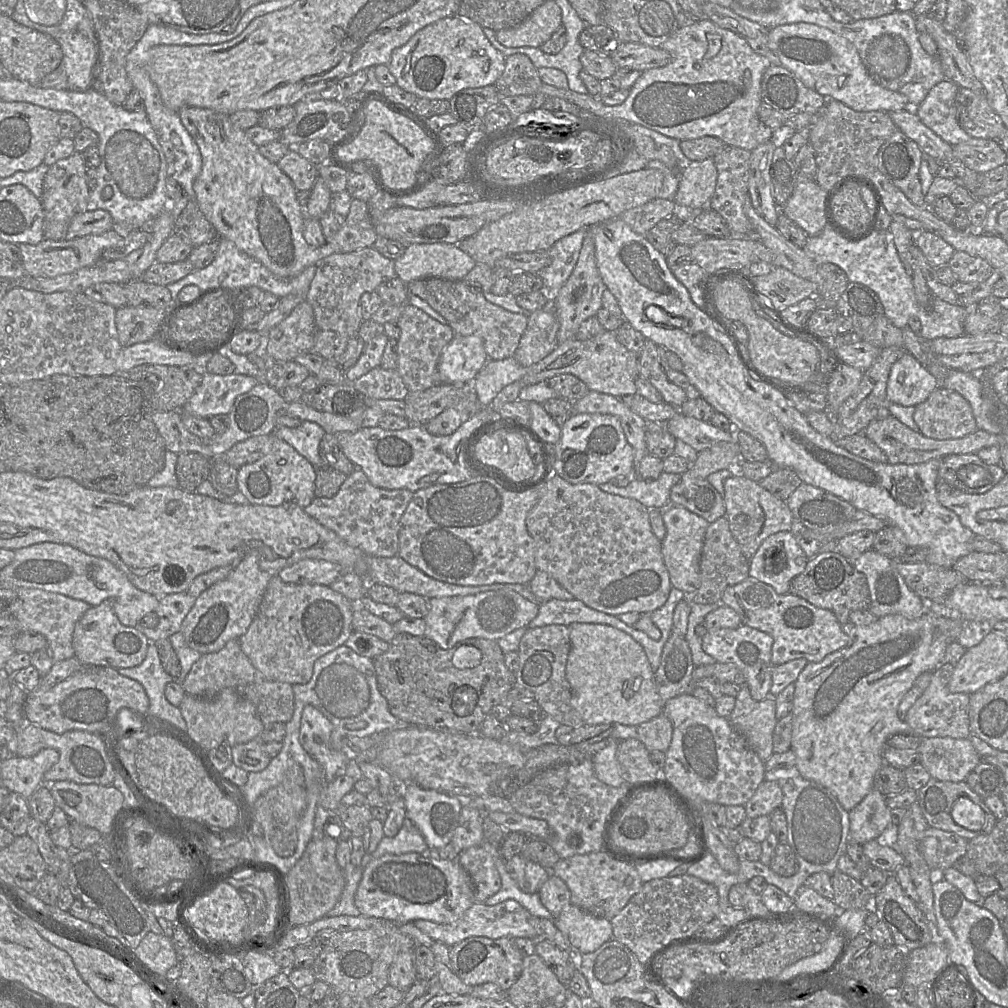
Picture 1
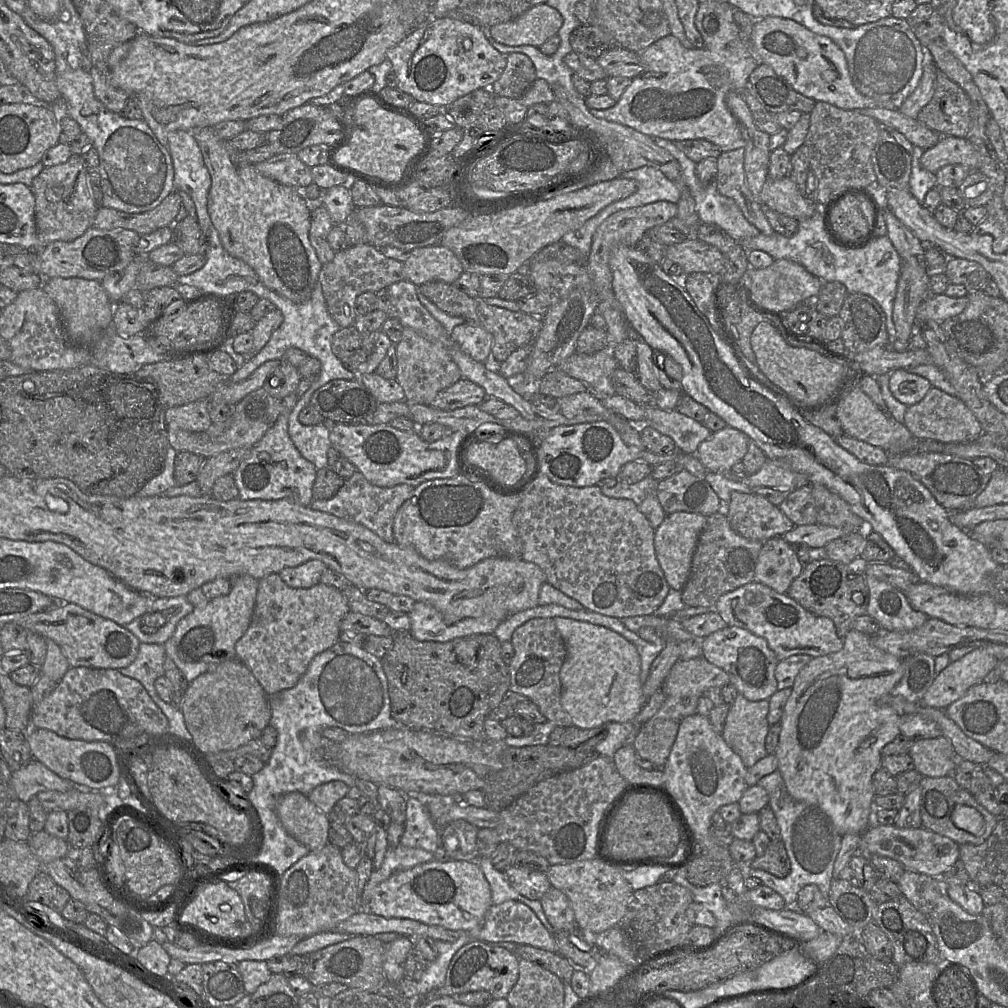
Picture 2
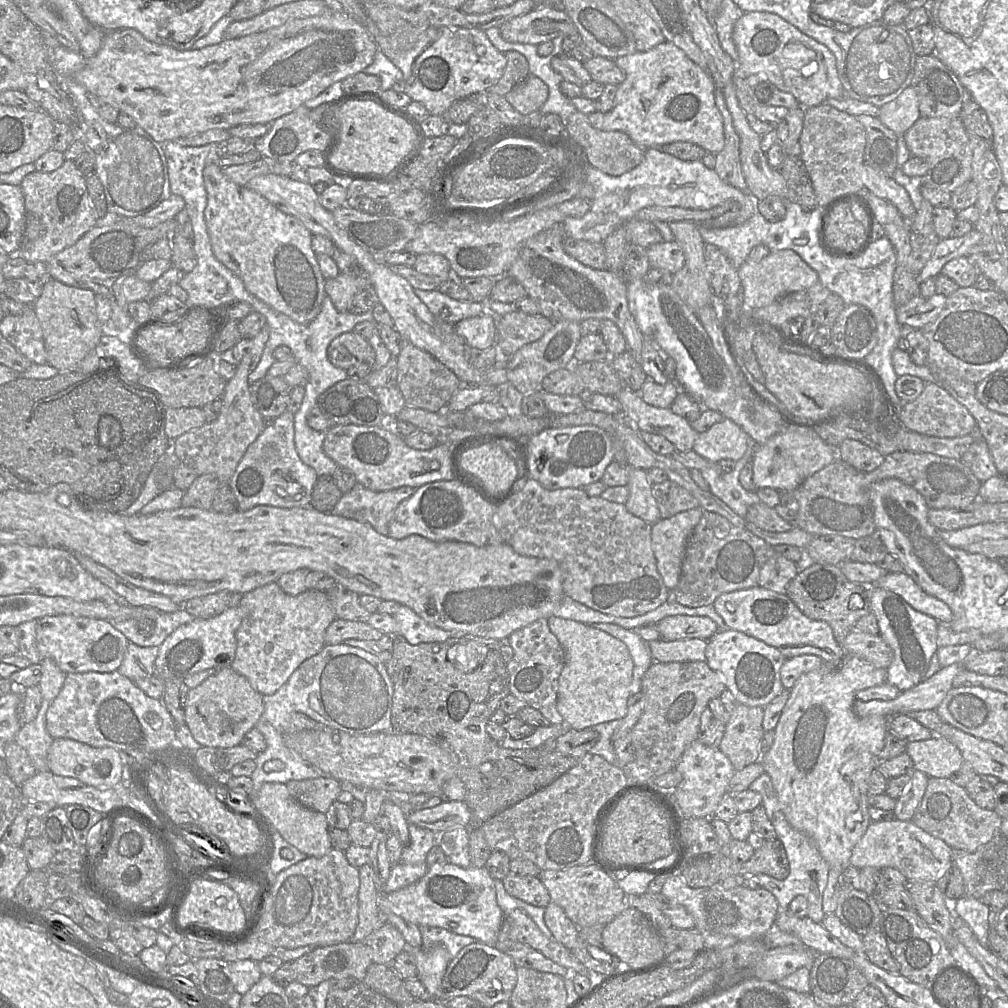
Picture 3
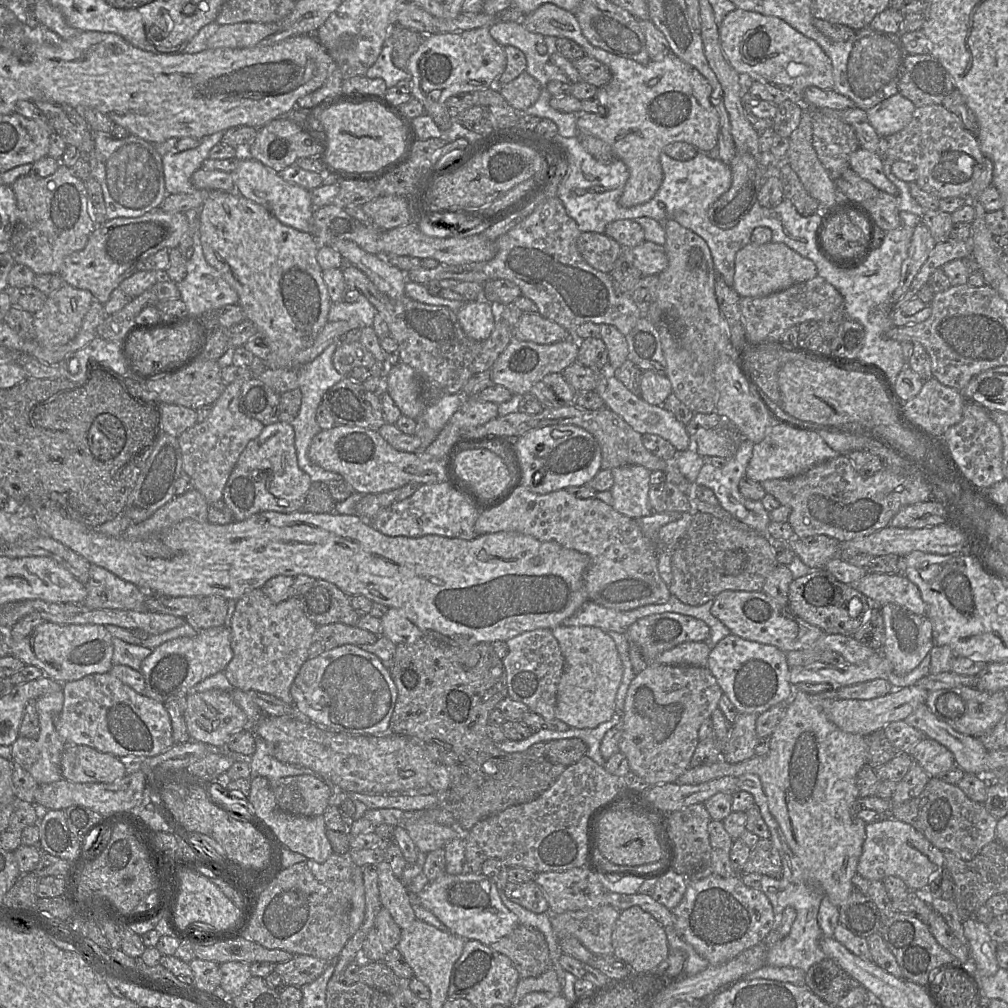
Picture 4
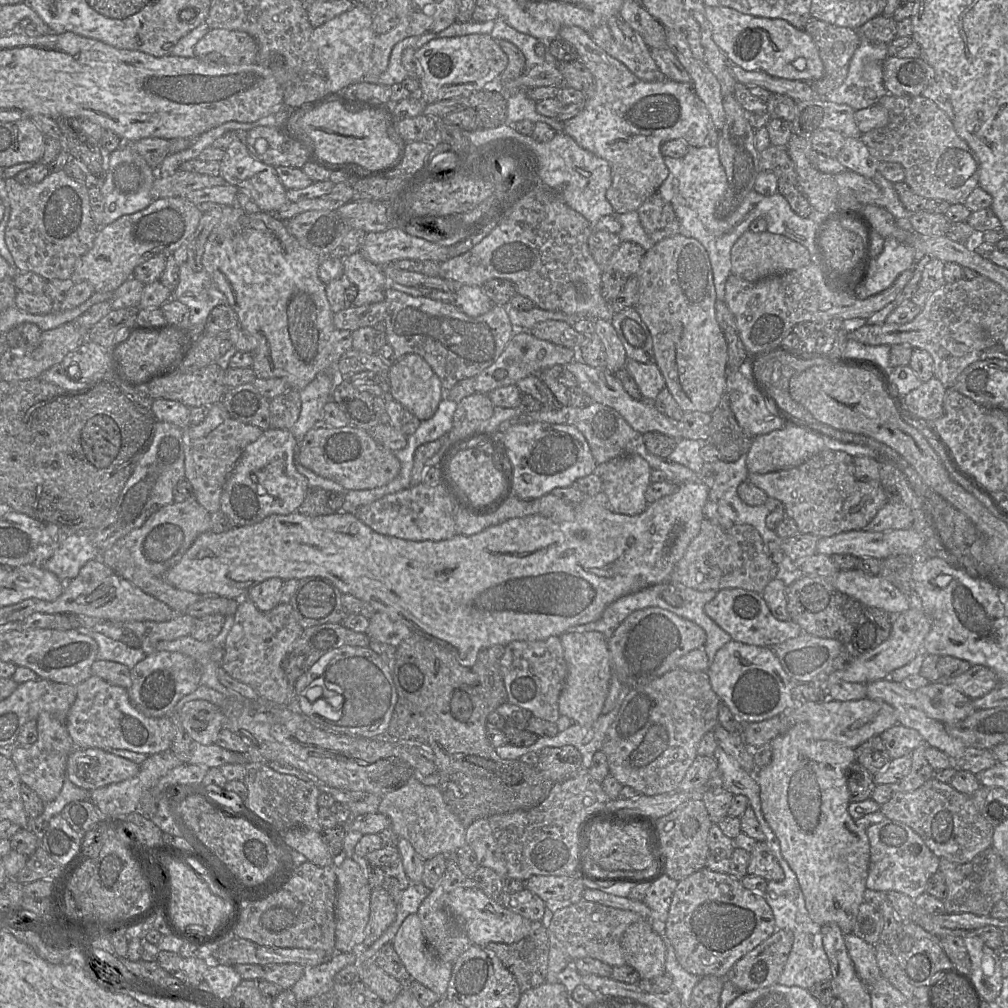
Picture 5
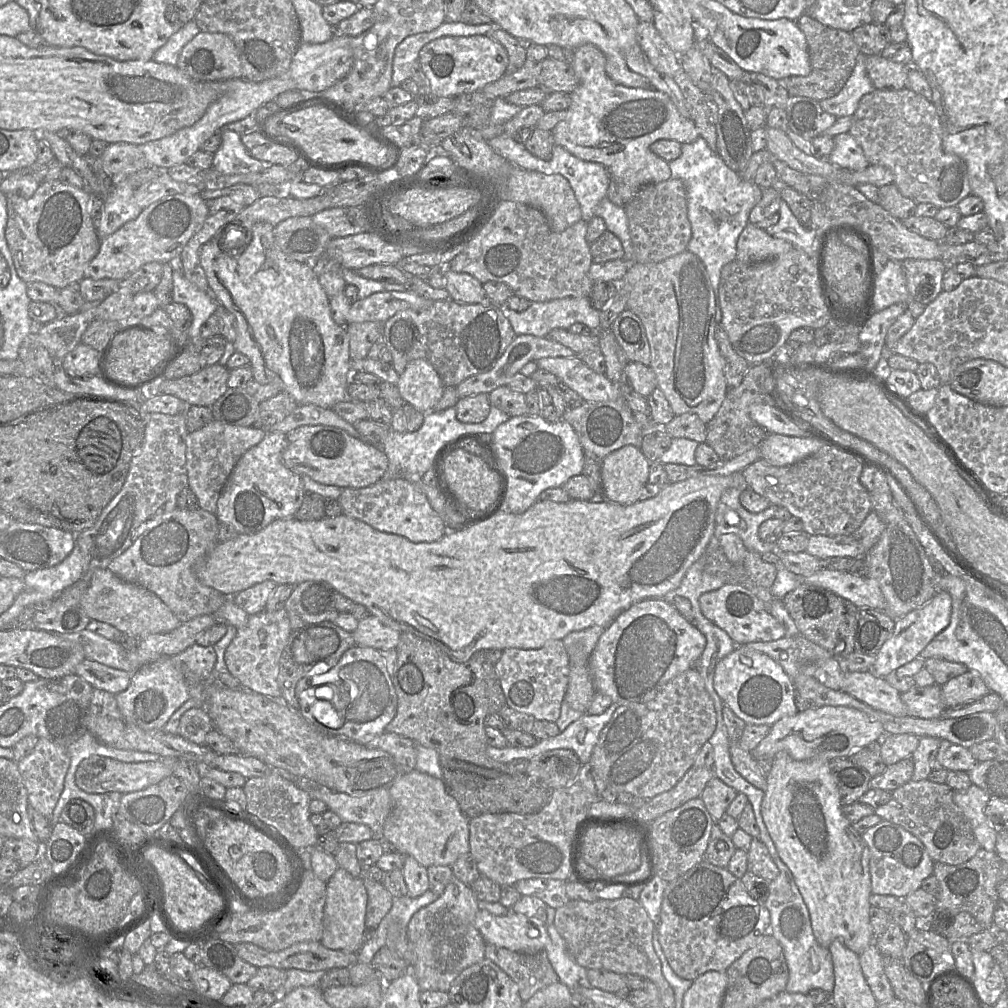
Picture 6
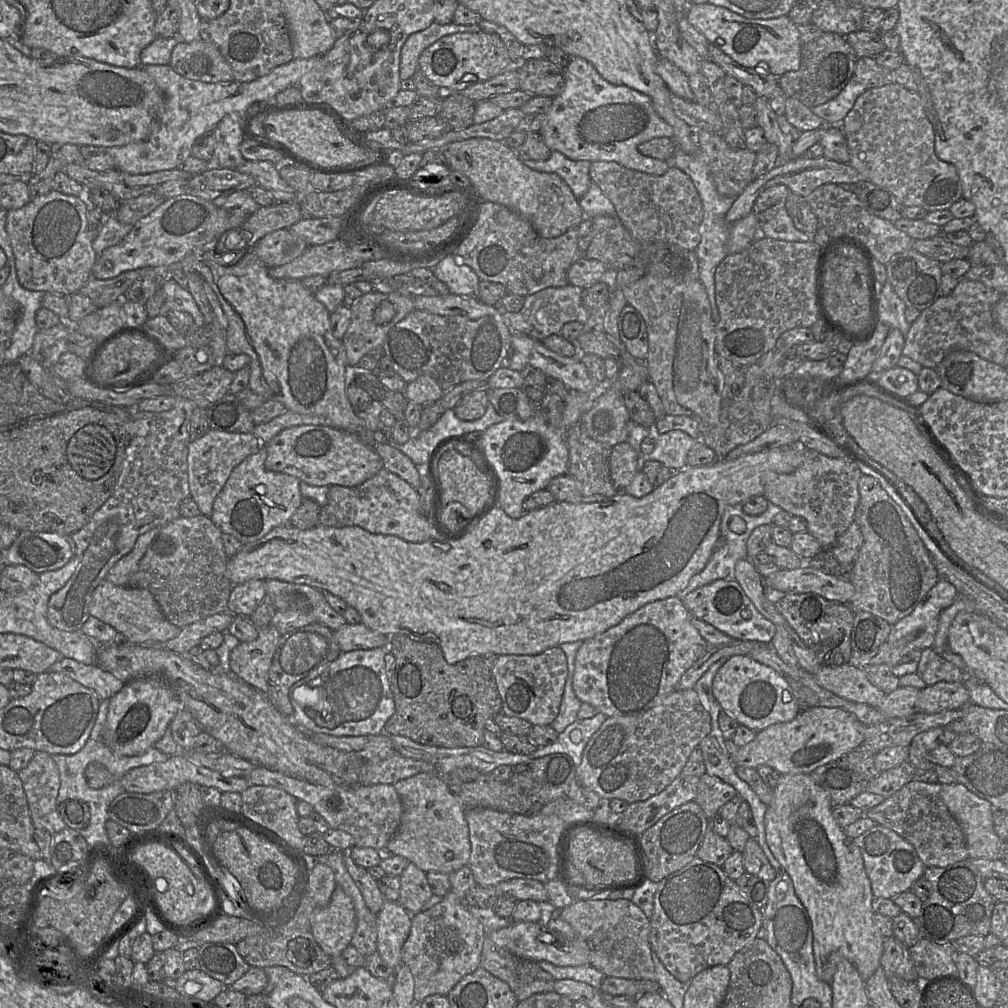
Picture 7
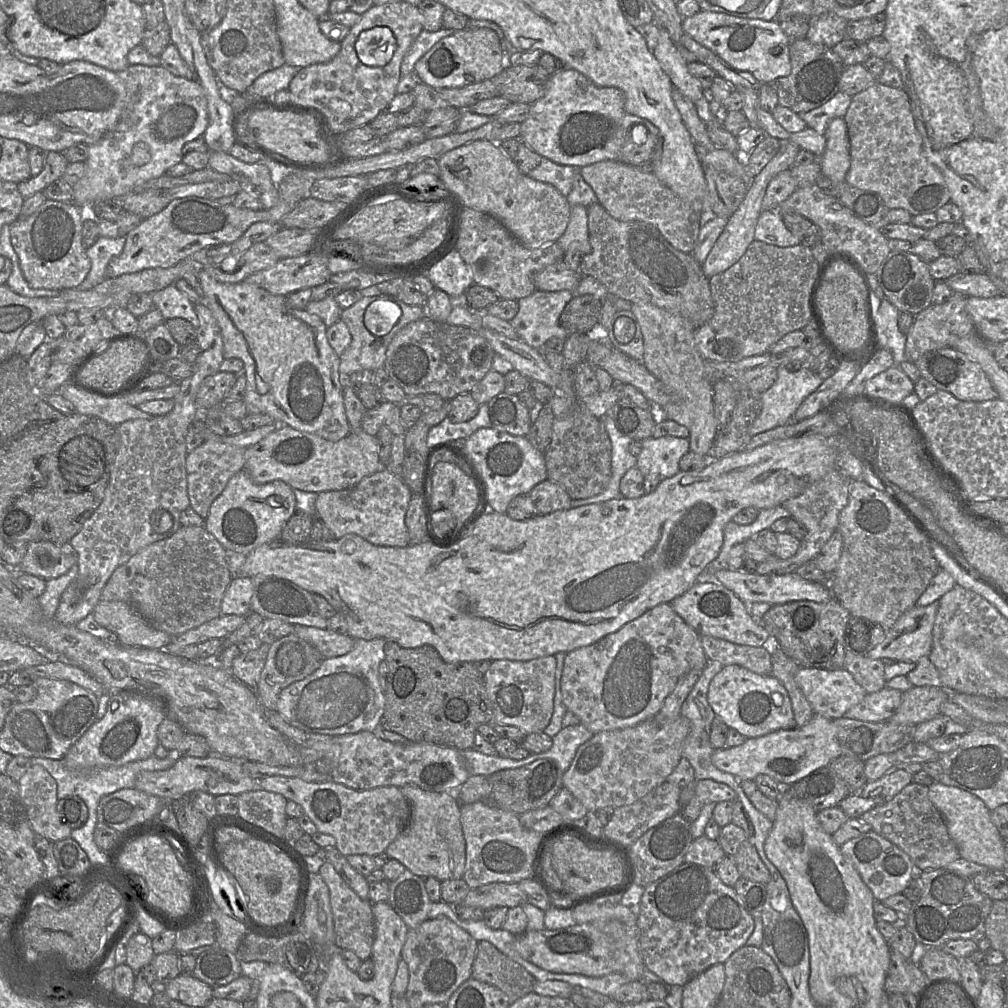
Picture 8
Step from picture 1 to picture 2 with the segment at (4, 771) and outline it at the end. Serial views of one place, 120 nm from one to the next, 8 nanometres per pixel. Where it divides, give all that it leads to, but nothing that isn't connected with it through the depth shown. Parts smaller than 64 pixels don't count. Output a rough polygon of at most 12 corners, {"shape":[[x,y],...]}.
{"shape":[[36,759],[12,771],[11,783],[26,804],[39,792],[77,785]]}

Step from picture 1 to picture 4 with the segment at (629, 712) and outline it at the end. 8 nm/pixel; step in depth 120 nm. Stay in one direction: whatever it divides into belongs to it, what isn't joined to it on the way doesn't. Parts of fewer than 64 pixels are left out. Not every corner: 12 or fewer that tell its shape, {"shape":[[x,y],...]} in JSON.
{"shape":[[599,627],[552,629],[564,658],[555,717],[615,714],[623,665]]}

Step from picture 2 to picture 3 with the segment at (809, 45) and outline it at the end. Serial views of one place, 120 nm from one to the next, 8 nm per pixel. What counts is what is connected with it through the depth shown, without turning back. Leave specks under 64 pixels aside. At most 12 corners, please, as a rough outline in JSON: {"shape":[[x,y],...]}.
{"shape":[[746,12],[740,77],[804,110],[848,98],[831,50],[779,15]]}

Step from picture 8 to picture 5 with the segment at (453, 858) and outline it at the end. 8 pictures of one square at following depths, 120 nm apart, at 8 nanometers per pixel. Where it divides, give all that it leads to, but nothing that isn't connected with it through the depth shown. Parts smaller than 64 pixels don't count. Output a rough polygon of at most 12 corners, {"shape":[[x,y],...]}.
{"shape":[[417,777],[378,812],[423,860],[454,855],[466,828]]}

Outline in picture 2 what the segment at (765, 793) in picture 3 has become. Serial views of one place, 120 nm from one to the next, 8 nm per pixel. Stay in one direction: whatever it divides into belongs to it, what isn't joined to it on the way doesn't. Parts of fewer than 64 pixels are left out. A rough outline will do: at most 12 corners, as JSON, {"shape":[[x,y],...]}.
{"shape":[[778,770],[757,784],[769,795],[791,869],[778,878],[747,866],[796,903],[817,885],[828,896],[843,835],[818,808],[793,799]]}

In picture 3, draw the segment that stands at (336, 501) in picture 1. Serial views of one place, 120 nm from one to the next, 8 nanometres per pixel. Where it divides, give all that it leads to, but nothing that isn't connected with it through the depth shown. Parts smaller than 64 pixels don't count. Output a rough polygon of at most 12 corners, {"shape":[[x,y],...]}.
{"shape":[[360,483],[331,514],[387,536],[398,505],[415,489],[372,491]]}

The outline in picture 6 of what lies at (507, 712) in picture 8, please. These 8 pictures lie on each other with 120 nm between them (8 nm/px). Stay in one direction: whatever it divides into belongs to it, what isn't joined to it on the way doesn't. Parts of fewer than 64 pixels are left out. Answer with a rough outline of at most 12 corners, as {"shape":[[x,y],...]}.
{"shape":[[562,640],[504,649],[506,705],[558,720],[570,672]]}

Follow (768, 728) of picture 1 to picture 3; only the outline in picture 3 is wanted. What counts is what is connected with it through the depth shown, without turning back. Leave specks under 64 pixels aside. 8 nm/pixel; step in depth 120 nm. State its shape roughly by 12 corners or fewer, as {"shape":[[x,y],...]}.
{"shape":[[739,703],[719,749],[736,771],[758,762],[764,707]]}

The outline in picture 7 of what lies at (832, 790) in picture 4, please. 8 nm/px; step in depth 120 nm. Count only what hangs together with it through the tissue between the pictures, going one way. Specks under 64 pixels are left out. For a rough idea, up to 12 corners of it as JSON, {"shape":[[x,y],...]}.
{"shape":[[780,775],[770,851],[810,917],[818,979],[866,982],[885,938],[860,849],[810,775]]}

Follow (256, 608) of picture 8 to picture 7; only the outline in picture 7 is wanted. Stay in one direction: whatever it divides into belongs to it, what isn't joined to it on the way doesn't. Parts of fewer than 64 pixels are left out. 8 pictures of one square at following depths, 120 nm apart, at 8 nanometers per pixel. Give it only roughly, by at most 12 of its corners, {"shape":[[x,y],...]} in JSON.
{"shape":[[264,579],[278,611],[313,615],[332,631],[346,624],[323,592],[305,584]]}

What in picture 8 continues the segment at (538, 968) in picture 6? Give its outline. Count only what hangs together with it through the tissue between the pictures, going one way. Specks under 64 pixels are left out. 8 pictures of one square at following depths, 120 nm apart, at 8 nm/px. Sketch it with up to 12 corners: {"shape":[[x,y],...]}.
{"shape":[[478,942],[471,977],[510,1003],[536,978],[492,943]]}

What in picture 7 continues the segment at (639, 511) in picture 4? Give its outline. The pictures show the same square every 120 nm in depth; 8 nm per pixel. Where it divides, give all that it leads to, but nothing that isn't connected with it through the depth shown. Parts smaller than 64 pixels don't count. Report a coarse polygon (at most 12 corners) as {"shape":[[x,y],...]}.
{"shape":[[627,443],[611,449],[610,477],[622,492],[639,472]]}

